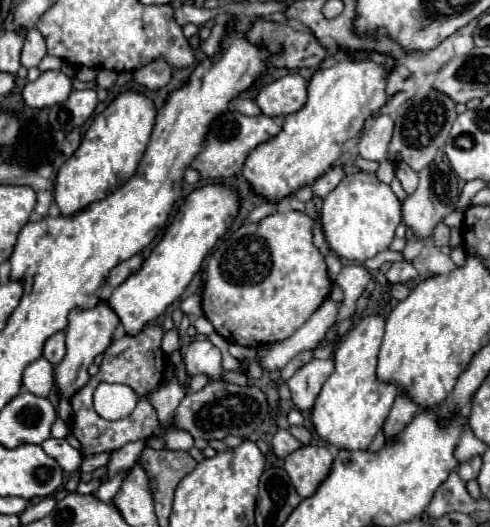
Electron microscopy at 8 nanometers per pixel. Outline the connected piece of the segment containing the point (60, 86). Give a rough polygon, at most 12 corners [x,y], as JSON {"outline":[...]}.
{"outline":[[47,70],[23,88],[31,108],[47,108],[69,98],[73,80]]}

